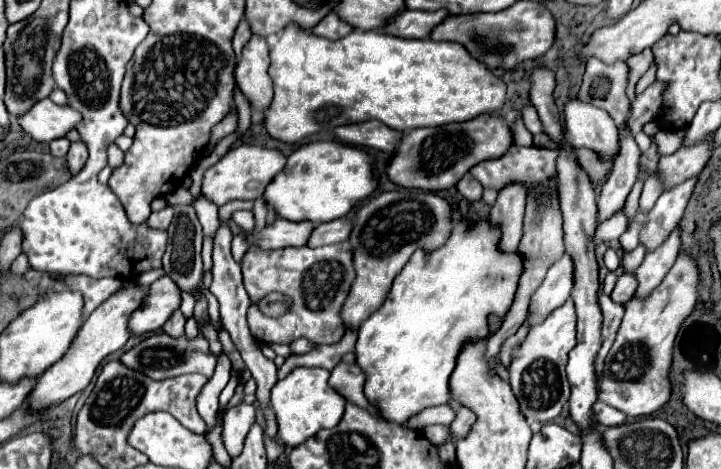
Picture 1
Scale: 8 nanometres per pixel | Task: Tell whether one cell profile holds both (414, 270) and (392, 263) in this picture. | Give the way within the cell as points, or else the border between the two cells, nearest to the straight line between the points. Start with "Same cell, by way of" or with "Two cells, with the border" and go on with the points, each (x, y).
Two cells, with the border (389, 291), (391, 290), (394, 278), (402, 271), (402, 268), (408, 263), (408, 260), (410, 260), (416, 250), (422, 249), (425, 253), (434, 251)

